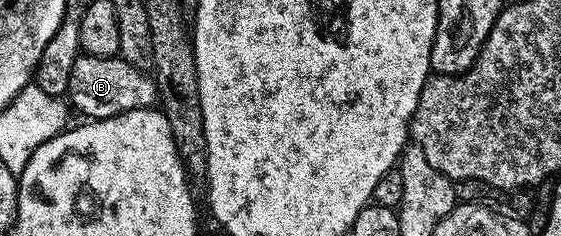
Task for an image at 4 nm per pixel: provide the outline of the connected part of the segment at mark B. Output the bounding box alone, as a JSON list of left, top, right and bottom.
[66,55,157,121]

